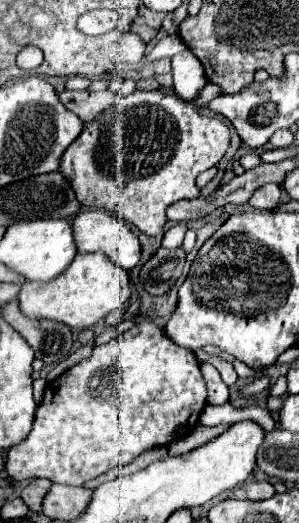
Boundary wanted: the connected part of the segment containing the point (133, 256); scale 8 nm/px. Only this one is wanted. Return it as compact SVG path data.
M84 210L74 218L74 238L76 238L76 246L80 254L88 254L88 252L102 252L106 254L114 264L122 266L126 272L130 272L142 256L142 248L140 248L140 240L138 236L124 224L122 218L114 216L108 210Z

